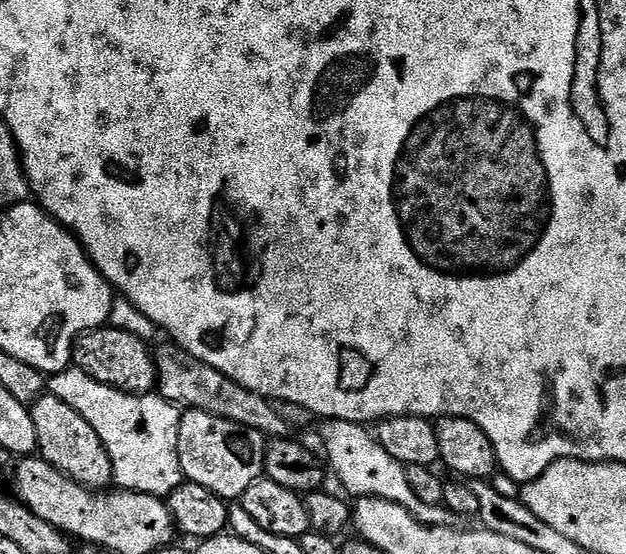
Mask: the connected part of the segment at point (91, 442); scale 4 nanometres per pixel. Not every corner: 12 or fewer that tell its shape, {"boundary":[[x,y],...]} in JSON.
{"boundary":[[68,401],[30,407],[37,454],[91,489],[114,483],[112,457]]}

